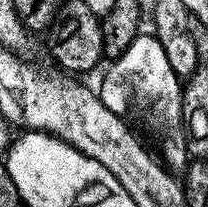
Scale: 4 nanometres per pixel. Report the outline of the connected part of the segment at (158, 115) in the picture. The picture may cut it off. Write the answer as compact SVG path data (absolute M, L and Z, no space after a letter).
M138 32L131 47L127 47L123 55L112 58L108 64L109 70L101 81L101 89L99 88L101 102L111 111L122 115L134 113L145 125L161 125L160 156L164 164L173 171L184 170L187 165L187 138L183 132L181 116L183 81L175 75L175 71L171 71L163 43L159 43L152 32Z

